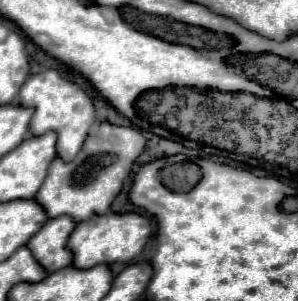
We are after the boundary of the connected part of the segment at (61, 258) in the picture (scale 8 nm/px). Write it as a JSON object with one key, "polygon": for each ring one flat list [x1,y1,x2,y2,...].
{"polygon":[[62,215,50,219,50,223,46,223,46,227,42,227,42,231,38,231,38,235,34,235,30,243,26,243,30,251,34,251,38,263,42,263,42,267,46,267,50,273,72,263,74,253,68,249,68,239,74,227,74,219]]}

